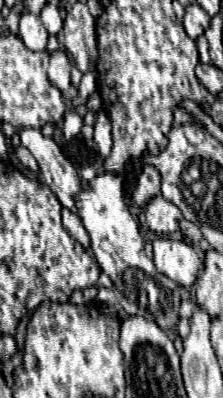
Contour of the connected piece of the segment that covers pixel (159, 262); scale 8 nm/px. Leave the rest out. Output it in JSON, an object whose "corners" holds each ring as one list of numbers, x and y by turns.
{"corners":[[157,238,153,242,153,252,157,272,165,274,167,278,185,288,189,288,197,280,203,262,187,242]]}

